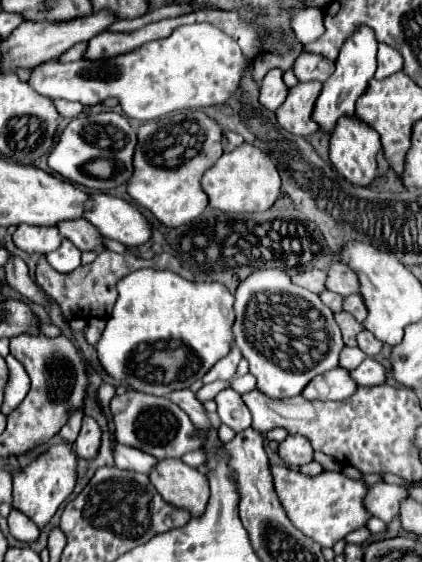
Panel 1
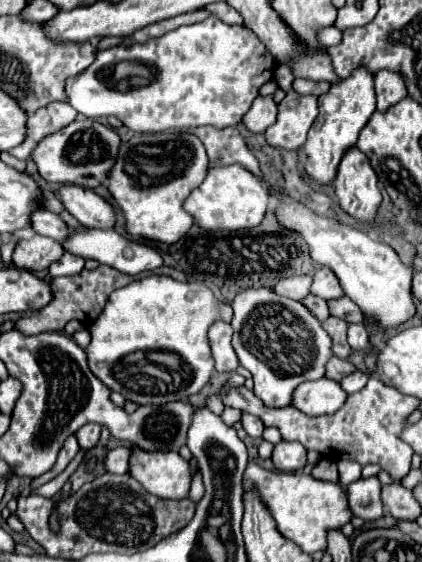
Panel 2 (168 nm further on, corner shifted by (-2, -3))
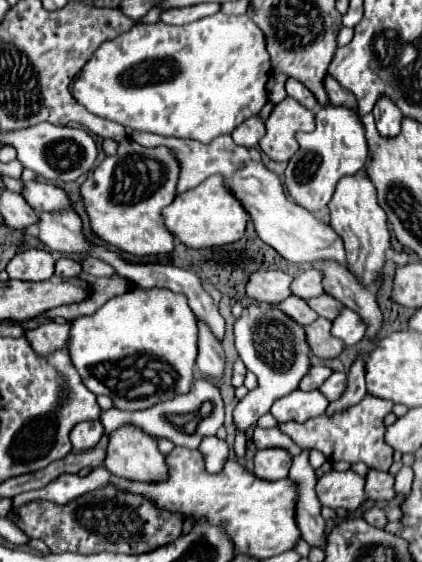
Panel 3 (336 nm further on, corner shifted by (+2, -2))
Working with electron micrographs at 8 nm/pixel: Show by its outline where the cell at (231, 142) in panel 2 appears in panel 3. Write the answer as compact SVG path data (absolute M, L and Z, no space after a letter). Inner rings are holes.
M126 130L128 138L134 142L156 148L156 146L168 146L176 154L176 160L180 162L180 178L176 184L176 194L182 194L206 178L220 174L224 178L226 188L236 196L238 202L242 202L242 208L248 212L250 220L254 222L258 238L274 248L284 260L294 264L310 264L316 260L336 260L340 264L346 264L346 252L342 246L340 236L332 230L332 226L324 224L320 218L314 218L308 210L300 208L296 202L288 200L284 194L284 188L280 184L280 178L270 172L256 148L242 148L232 142L230 136L216 138L210 146L196 142L196 140L182 140L182 138L164 138L152 132L140 132L140 130Z

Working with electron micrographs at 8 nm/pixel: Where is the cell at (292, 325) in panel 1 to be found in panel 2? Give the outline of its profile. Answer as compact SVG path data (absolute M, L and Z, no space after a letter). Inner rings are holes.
M250 287L246 291L240 291L236 299L232 301L234 317L232 317L232 345L238 355L238 361L244 369L252 373L254 379L254 393L268 405L268 407L286 407L292 401L294 389L312 379L320 379L326 375L326 363L332 357L332 337L324 331L322 323L304 307L302 301L288 299L282 295L276 295L272 287Z

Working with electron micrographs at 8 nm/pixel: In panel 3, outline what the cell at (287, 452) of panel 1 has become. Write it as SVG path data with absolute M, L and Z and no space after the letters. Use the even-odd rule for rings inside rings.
M266 448L254 454L254 476L260 480L282 480L288 476L292 456L280 448Z

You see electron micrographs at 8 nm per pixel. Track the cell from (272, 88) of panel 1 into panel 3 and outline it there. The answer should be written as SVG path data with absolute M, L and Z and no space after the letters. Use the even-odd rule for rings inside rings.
M254 116L254 118L248 118L246 122L242 122L234 132L232 132L232 140L238 144L238 146L246 146L246 148L256 148L260 138L266 134L266 128L264 128L264 122Z

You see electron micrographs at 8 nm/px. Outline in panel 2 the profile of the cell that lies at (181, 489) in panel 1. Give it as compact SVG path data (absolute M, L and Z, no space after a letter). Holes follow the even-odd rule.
M132 449L130 475L138 479L146 491L160 499L188 499L192 469L174 451L140 451Z

